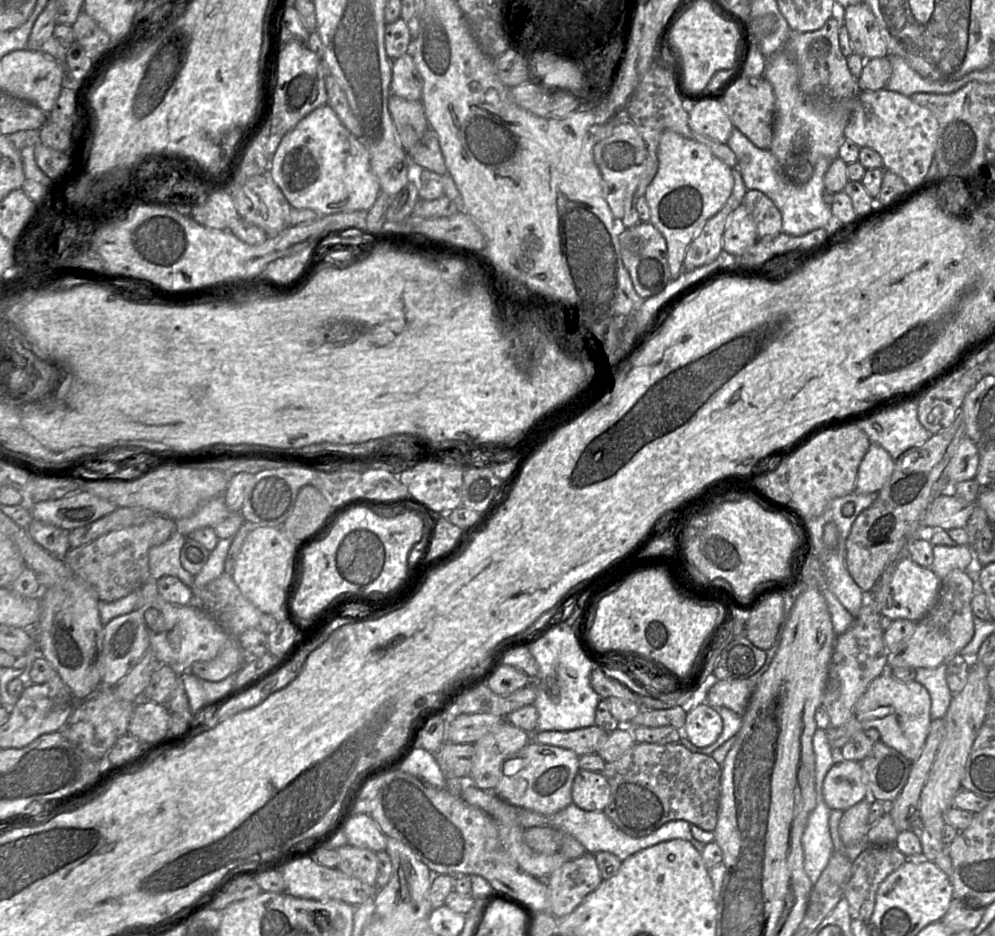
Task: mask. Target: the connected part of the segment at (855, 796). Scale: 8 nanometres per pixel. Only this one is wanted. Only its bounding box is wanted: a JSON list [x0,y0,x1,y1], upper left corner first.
[823,757,868,811]

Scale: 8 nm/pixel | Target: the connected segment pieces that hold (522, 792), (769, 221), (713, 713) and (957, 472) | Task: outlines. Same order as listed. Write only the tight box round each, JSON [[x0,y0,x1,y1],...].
[[492,741,580,815],[744,190,782,239],[681,703,723,748],[945,436,979,486]]

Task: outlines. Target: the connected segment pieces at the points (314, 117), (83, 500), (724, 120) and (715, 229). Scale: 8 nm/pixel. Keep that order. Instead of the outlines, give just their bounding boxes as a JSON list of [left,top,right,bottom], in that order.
[[269,104,380,216],[30,491,116,531],[689,100,734,143],[684,204,733,271]]

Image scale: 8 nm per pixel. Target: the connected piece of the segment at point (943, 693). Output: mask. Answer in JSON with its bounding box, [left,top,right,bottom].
[914,664,953,720]

